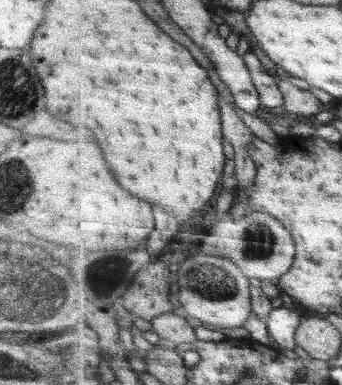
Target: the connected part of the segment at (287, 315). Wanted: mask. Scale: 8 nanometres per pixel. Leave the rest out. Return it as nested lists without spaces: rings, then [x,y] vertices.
[[[276,308],[272,312],[268,324],[271,336],[284,350],[294,350],[298,345],[297,333],[301,328],[304,318],[290,308]]]

